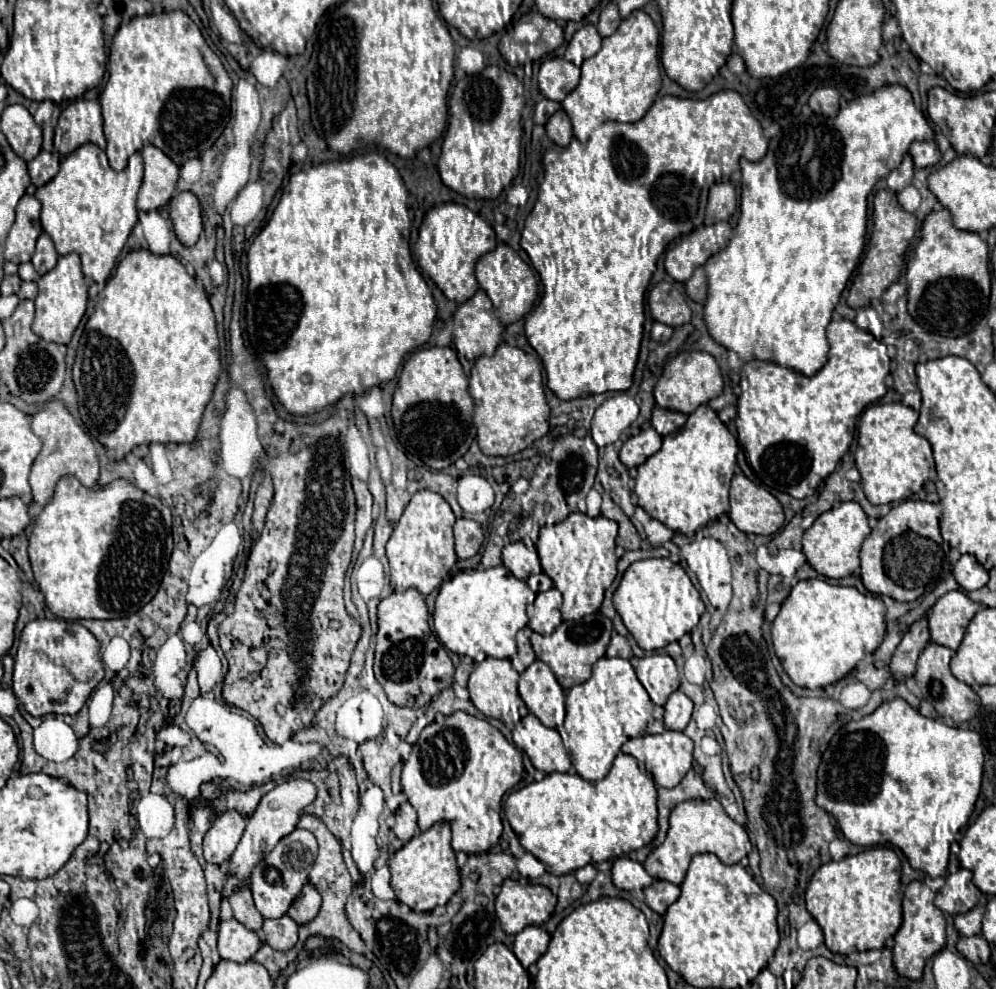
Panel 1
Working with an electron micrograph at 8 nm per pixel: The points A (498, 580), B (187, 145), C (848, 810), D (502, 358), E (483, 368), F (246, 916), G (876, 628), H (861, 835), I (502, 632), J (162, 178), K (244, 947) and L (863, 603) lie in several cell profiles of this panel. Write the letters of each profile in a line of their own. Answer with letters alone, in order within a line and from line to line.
A I
B
C H
D E
F
G L
J
K

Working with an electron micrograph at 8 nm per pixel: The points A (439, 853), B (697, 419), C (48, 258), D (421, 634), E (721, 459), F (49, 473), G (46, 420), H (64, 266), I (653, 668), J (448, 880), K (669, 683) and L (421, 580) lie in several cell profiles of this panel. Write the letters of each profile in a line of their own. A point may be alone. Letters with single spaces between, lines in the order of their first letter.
A J
B E
C
D
F G
H
I K
L

